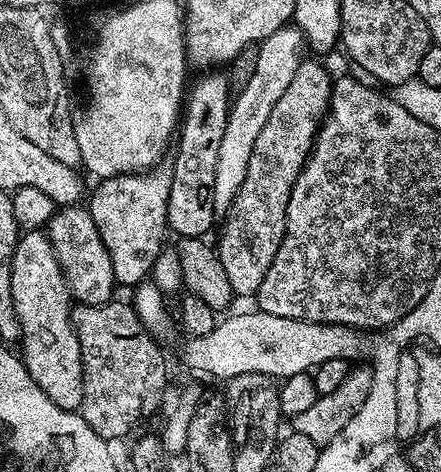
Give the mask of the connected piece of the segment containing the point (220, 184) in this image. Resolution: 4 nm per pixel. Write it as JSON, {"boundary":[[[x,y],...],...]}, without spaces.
{"boundary":[[[294,26],[282,28],[262,40],[257,51],[259,53],[255,56],[251,77],[232,99],[231,113],[225,122],[225,134],[221,137],[221,146],[217,153],[217,175],[213,177],[213,210],[217,214],[226,214],[233,206],[233,198],[237,198],[241,182],[245,182],[245,174],[249,174],[249,157],[253,155],[257,137],[261,135],[265,122],[269,122],[273,106],[277,106],[281,94],[285,94],[285,89],[289,87],[289,82],[293,82],[297,66],[305,59],[303,33]]]}

